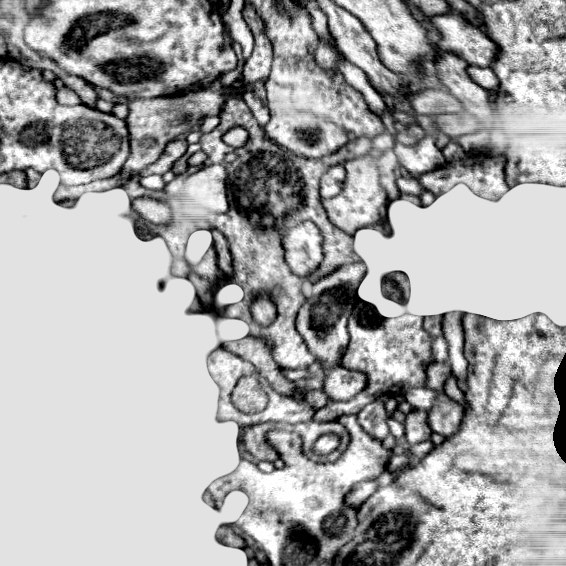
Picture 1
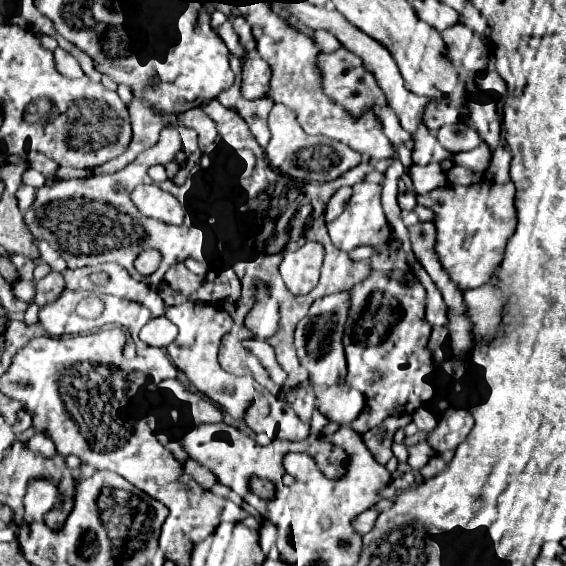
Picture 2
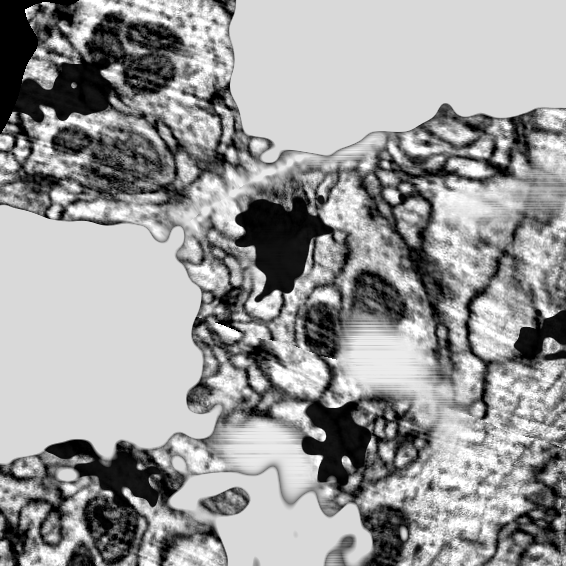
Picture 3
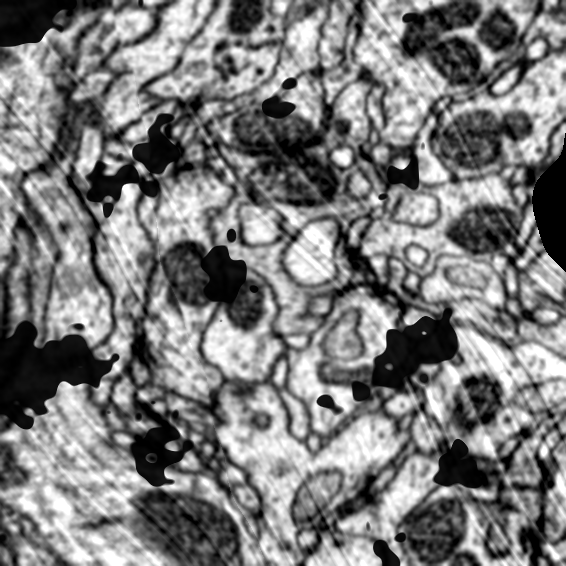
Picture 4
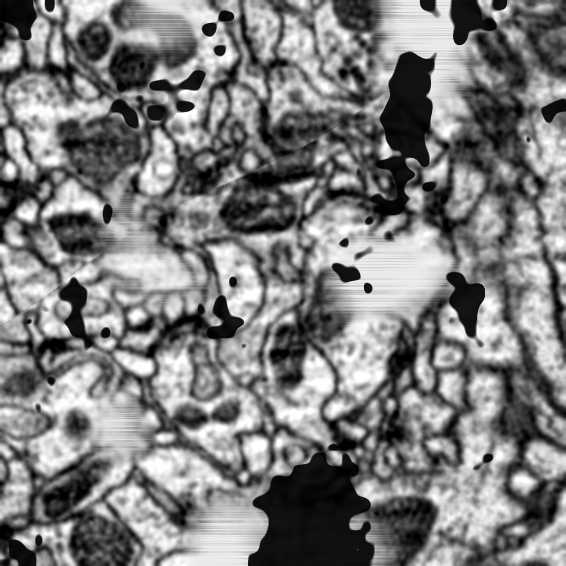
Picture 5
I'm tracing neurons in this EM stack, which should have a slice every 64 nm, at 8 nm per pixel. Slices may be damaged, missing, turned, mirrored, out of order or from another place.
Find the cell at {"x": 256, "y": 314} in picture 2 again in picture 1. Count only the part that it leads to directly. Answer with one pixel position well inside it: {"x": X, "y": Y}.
{"x": 263, "y": 312}

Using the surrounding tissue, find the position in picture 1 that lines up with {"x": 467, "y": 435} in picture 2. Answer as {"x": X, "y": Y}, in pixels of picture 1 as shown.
{"x": 458, "y": 416}

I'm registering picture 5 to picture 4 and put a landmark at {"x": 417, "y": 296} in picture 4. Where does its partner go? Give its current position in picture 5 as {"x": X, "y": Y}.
{"x": 137, "y": 334}

